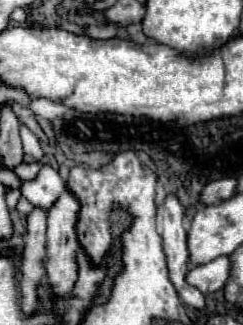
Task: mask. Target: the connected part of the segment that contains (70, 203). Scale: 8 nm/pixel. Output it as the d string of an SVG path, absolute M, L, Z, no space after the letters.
M63 191L59 199L49 209L47 219L47 281L53 287L53 291L61 297L67 297L77 281L77 217L79 217L79 199L71 191Z

